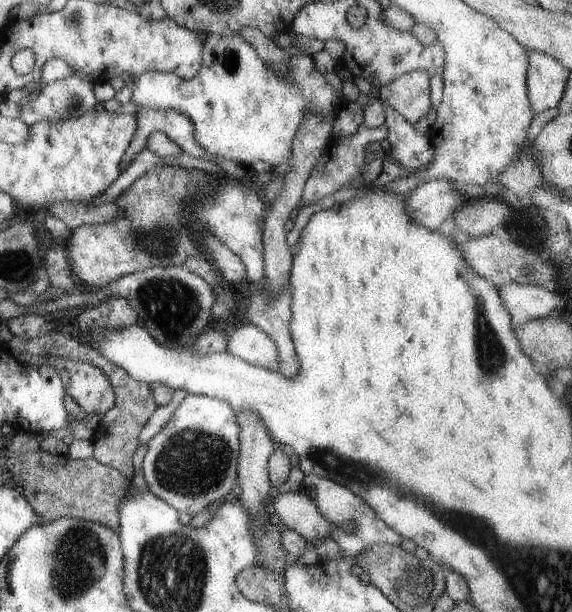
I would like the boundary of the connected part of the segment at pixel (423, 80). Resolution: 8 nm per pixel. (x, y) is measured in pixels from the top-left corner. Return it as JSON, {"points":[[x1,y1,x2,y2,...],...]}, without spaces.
{"points":[[427,70,401,74,393,82,383,84,381,90,380,100,389,104,393,111,399,112,413,126,431,108,430,77]]}

